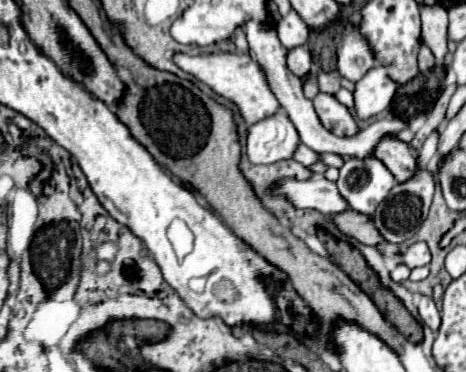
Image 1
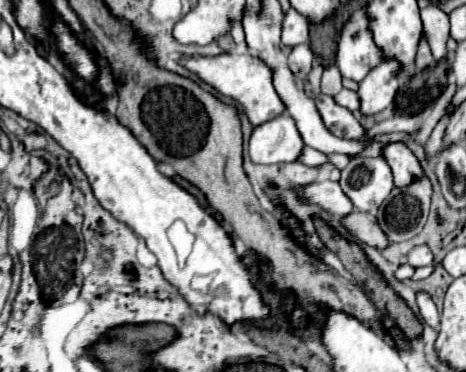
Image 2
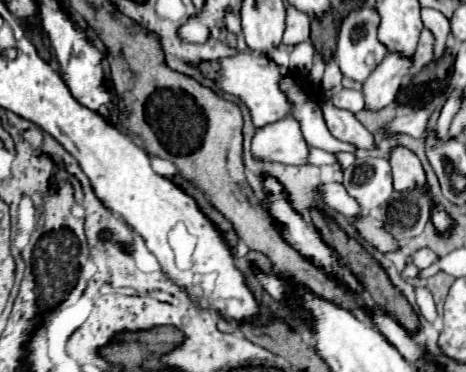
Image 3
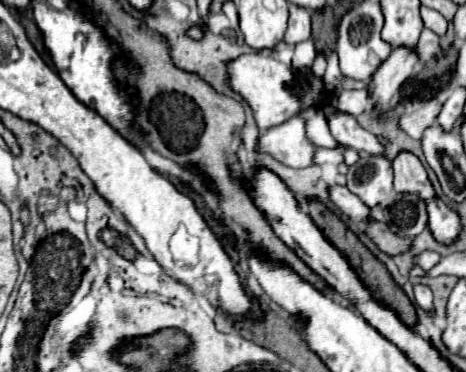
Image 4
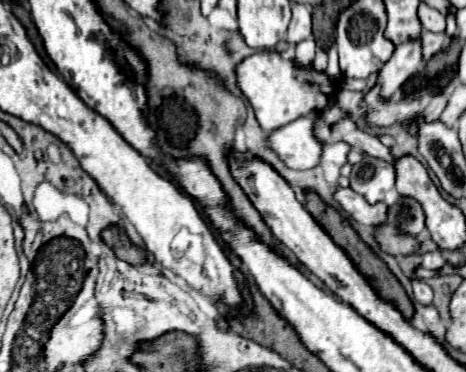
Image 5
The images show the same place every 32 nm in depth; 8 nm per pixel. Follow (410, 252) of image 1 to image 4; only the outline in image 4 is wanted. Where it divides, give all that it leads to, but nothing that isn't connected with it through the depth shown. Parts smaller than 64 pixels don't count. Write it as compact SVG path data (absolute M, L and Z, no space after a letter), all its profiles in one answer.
M424 250L422 254L416 256L416 264L420 268L424 268L424 270L430 270L438 260L440 260L440 256L436 252L430 252L430 250Z

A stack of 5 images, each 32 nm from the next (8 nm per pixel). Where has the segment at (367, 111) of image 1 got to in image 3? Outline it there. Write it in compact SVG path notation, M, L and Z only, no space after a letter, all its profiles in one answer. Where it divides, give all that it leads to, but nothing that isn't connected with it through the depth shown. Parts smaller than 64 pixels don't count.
M388 54L374 72L362 84L364 108L366 110L382 110L396 100L402 78L412 74L412 60L404 60L404 56Z

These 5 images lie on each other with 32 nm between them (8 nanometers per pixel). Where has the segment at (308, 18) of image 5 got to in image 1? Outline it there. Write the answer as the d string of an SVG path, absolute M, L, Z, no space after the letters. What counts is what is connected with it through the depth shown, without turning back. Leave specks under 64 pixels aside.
M290 10L288 16L278 22L278 38L286 50L304 46L308 42L308 34L310 28L304 24L304 20L300 20L300 16L296 16L294 10Z

